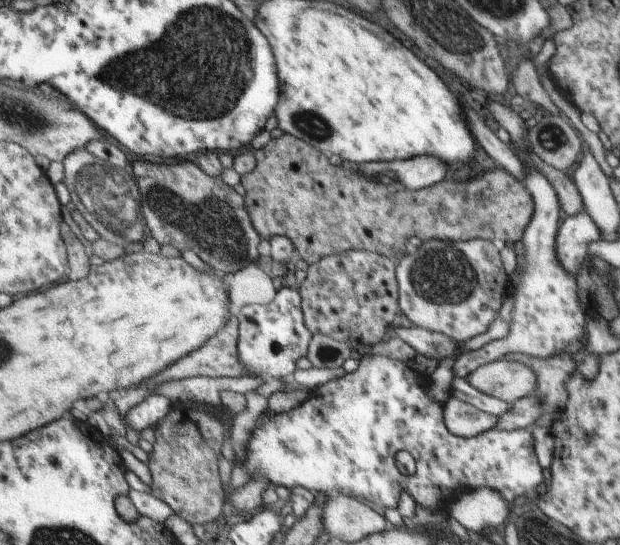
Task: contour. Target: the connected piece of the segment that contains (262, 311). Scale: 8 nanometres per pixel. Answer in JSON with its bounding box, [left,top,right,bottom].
[235,287,312,380]

